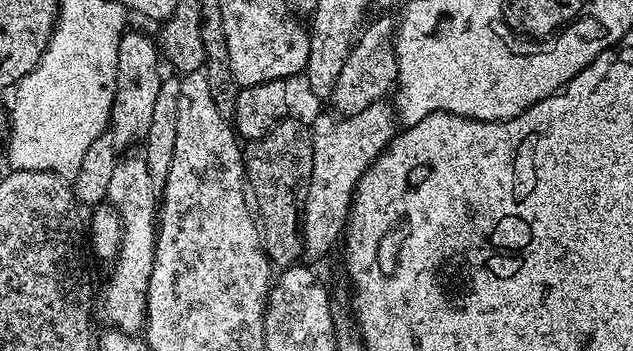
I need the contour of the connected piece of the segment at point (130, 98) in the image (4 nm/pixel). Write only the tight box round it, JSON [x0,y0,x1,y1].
[109,28,164,148]

